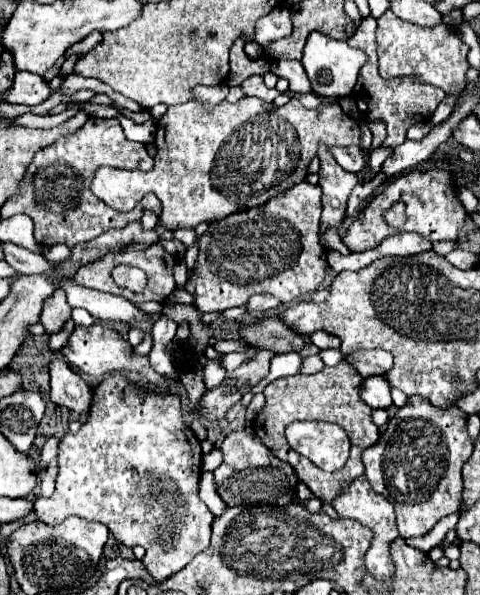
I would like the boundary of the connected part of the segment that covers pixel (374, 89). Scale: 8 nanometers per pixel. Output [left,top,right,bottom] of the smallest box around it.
[348,16,444,148]

